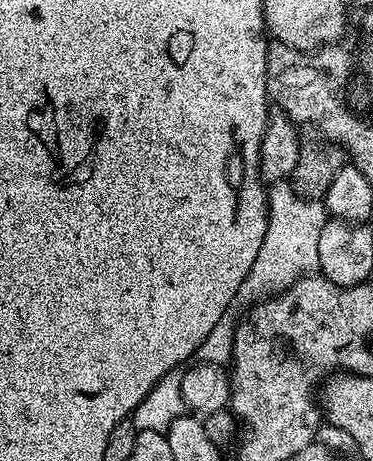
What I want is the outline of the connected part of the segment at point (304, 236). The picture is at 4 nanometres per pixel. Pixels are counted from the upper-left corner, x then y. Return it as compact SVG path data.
M287 180L271 182L266 192L268 230L258 251L258 259L254 259L254 267L250 267L250 275L246 275L238 294L239 304L244 304L244 307L274 297L319 270L318 235L322 235L322 227L330 220L323 200L298 195Z

